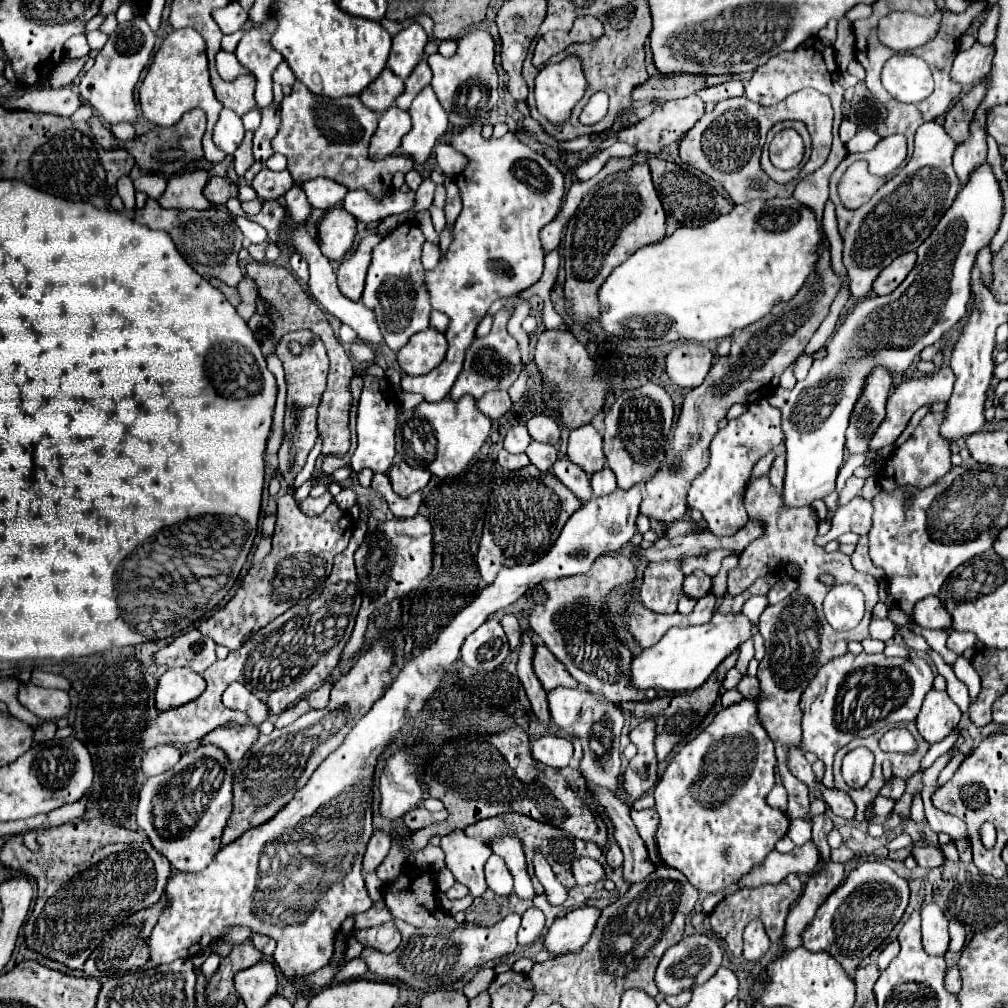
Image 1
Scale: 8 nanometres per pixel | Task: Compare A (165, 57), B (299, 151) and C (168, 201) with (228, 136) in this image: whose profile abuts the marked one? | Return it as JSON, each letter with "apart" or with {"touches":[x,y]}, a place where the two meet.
{"A":{"touches":[212,134]},"B":"apart","C":"apart"}

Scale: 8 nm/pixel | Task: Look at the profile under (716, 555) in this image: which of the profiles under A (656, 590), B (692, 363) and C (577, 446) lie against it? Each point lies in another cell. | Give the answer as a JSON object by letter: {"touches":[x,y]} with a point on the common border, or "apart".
{"A":{"touches":[682,569]},"B":"apart","C":"apart"}

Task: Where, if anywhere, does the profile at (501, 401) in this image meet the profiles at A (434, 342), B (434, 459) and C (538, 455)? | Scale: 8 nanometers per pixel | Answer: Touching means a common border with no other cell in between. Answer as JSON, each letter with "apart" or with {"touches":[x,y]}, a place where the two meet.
{"A":"apart","B":{"touches":[483,412]},"C":"apart"}

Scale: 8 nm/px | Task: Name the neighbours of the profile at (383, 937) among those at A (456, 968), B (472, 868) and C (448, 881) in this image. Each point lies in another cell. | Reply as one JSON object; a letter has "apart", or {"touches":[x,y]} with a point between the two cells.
{"A":{"touches":[395,948]},"B":"apart","C":"apart"}

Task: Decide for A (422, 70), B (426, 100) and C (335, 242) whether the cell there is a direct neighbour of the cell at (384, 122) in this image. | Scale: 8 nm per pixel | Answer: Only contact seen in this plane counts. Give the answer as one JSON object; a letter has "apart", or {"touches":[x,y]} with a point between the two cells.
{"A":{"touches":[400,107]},"B":{"touches":[408,131]},"C":"apart"}

